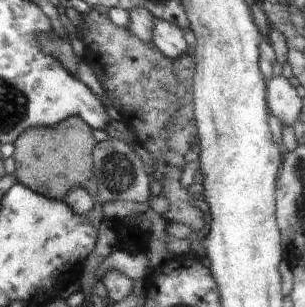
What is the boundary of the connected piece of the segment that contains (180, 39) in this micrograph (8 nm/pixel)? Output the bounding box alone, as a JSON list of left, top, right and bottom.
[151,20,191,60]

